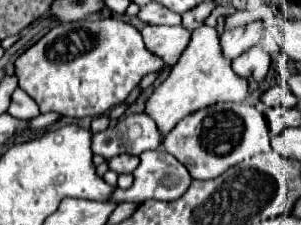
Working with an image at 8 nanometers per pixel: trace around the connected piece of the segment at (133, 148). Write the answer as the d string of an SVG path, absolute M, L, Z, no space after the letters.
M131 114L123 122L103 132L93 134L93 154L105 160L117 154L139 156L145 150L155 150L161 144L161 134L147 114Z

